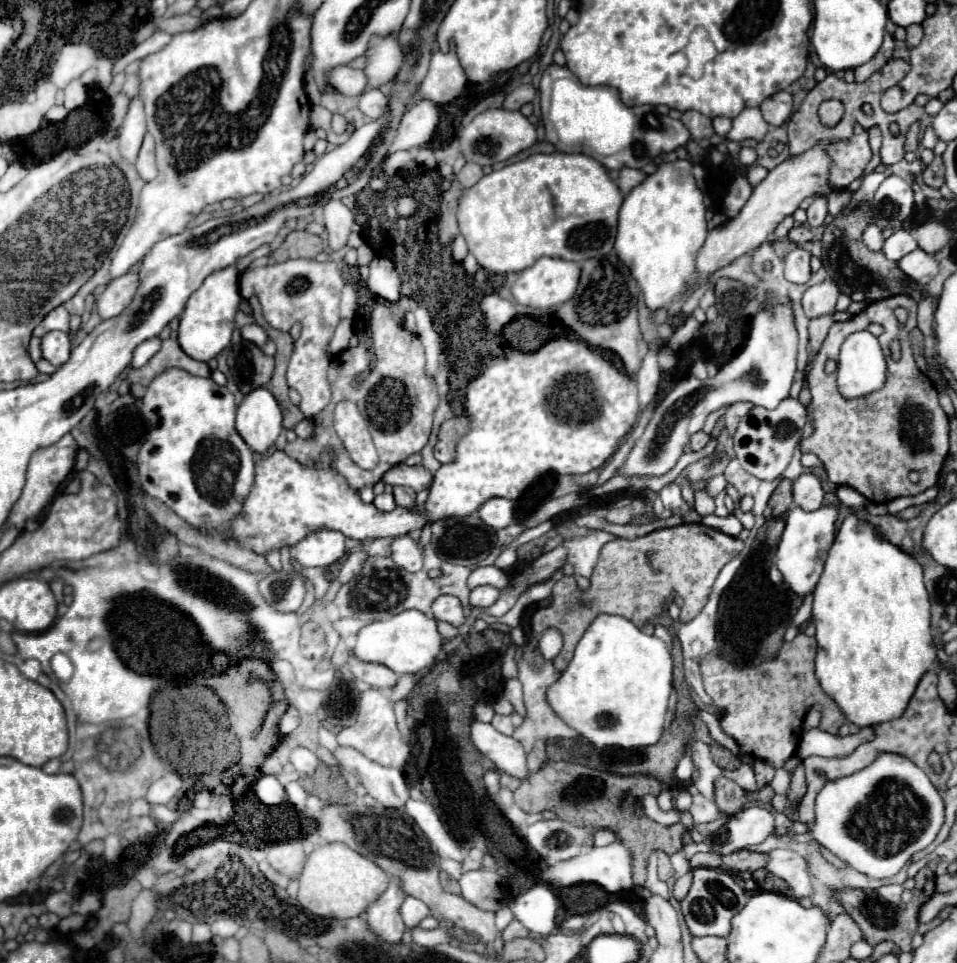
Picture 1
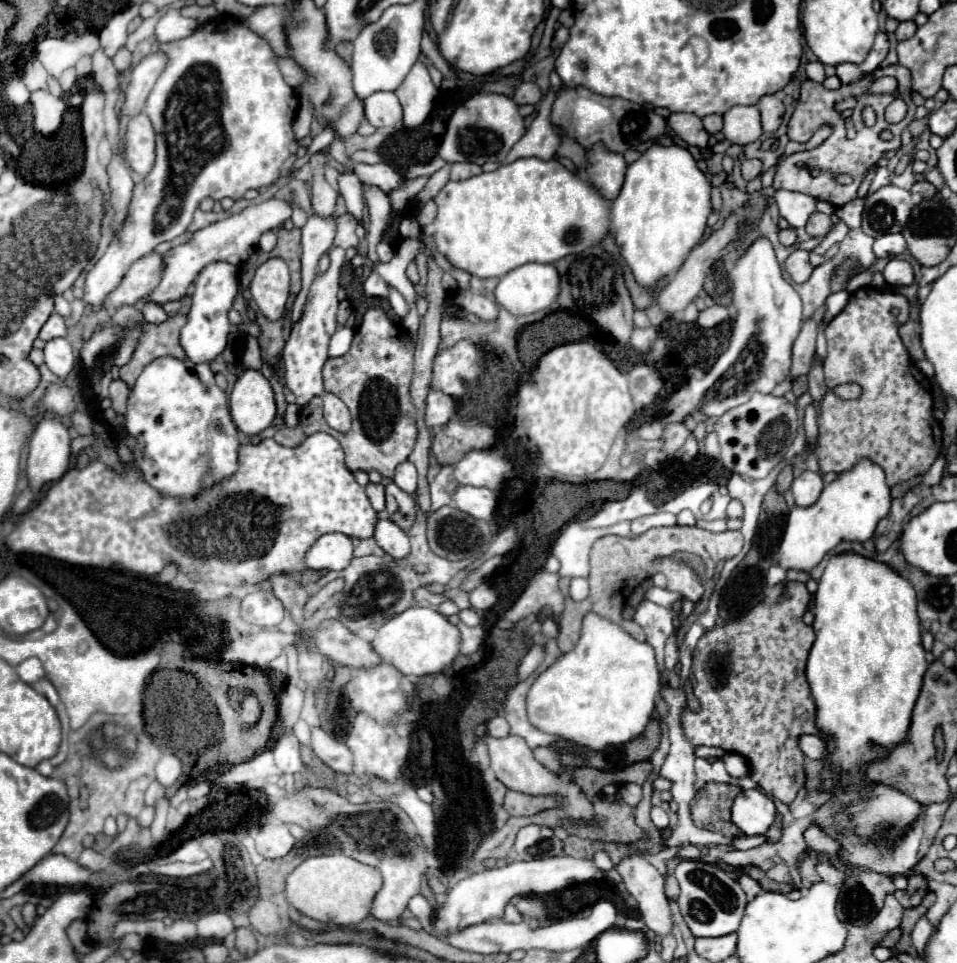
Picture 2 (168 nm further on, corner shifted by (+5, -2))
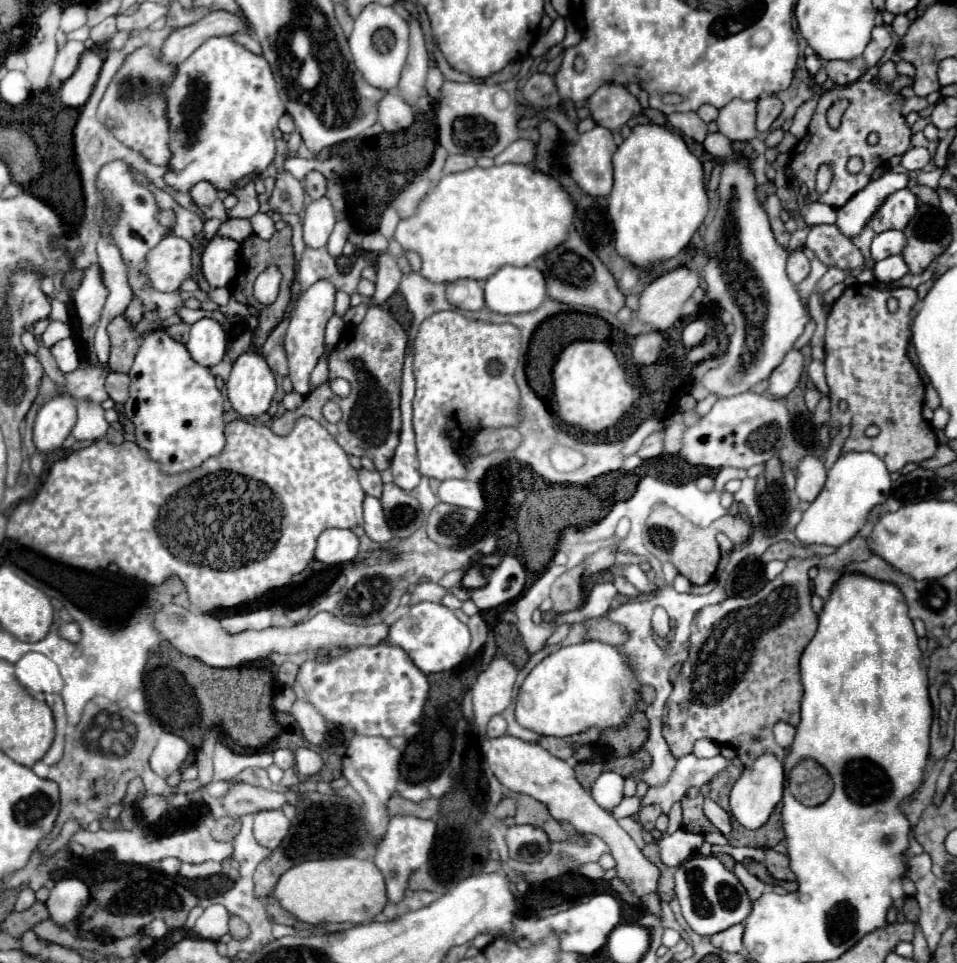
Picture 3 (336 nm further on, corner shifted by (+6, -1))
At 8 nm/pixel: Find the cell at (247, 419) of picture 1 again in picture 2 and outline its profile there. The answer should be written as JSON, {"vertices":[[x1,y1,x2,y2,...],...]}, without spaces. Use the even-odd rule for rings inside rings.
{"vertices":[[245,371,229,397,231,417,239,431,259,435,275,419,275,399,269,381,259,371]]}

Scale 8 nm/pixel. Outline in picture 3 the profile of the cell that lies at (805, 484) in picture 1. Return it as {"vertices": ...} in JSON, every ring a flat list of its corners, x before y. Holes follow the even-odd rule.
{"vertices":[[812,454,804,456,798,462,794,474,796,474,796,496,800,500,812,502,820,494,820,490,826,482,824,462,818,456,812,456]]}

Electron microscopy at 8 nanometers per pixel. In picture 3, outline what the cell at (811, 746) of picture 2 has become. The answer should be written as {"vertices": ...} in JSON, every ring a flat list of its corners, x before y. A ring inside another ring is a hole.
{"vertices":[[778,722,778,724,774,726,774,738,776,738,776,742,778,742,782,748,788,748,788,746,792,744,794,734,796,734,796,728,790,726,790,724,786,724,786,722]]}

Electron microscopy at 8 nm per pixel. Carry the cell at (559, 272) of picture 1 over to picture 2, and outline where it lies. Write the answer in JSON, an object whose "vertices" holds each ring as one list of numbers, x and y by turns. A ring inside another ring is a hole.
{"vertices":[[525,263,501,277,495,289,495,299,501,307,505,307,513,315,529,315,529,313,537,313,549,307,551,303,555,303,559,297,559,291,561,291,561,285,559,285,559,275,557,275,555,265]]}

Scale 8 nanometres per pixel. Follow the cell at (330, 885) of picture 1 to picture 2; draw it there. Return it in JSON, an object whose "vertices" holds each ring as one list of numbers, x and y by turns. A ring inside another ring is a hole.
{"vertices":[[341,851,329,855,307,857,287,877,287,901,303,915,335,925,355,925,369,917,373,897,381,889,381,873,375,867,363,865]]}

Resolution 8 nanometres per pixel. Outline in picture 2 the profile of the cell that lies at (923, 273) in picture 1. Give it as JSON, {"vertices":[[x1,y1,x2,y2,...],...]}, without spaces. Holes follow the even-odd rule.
{"vertices":[[893,257,887,267,883,269,883,277,891,287,903,287,915,283,915,271,913,265,907,259]]}

